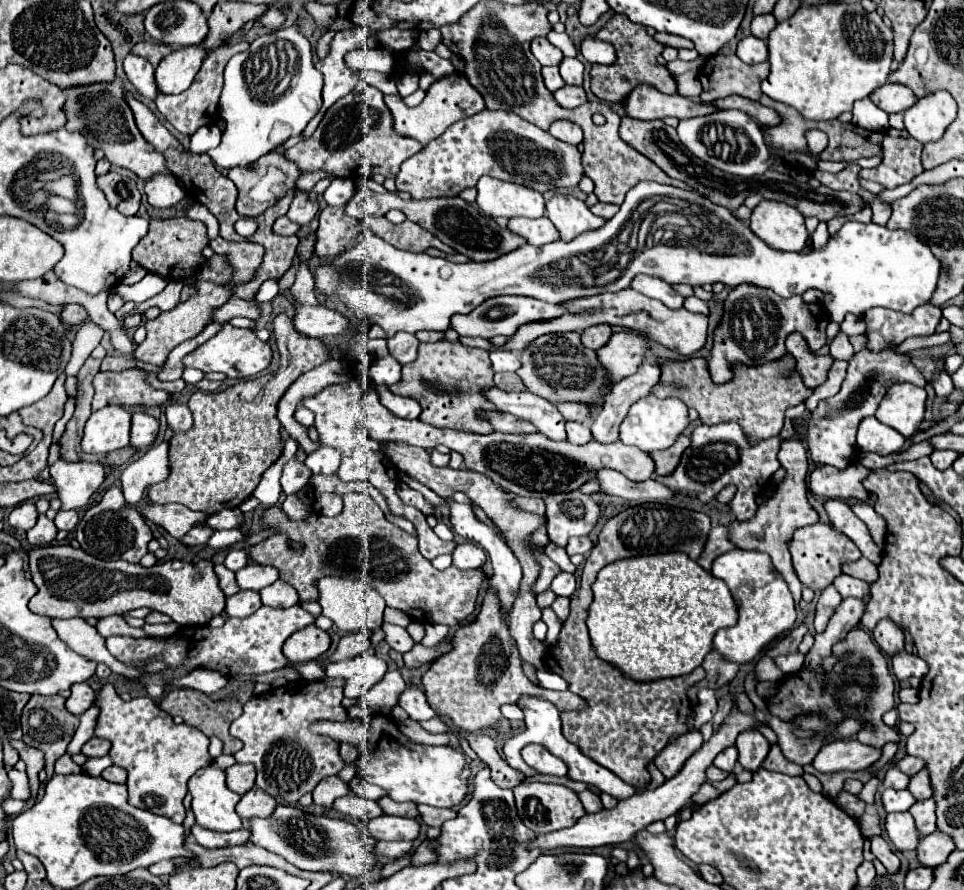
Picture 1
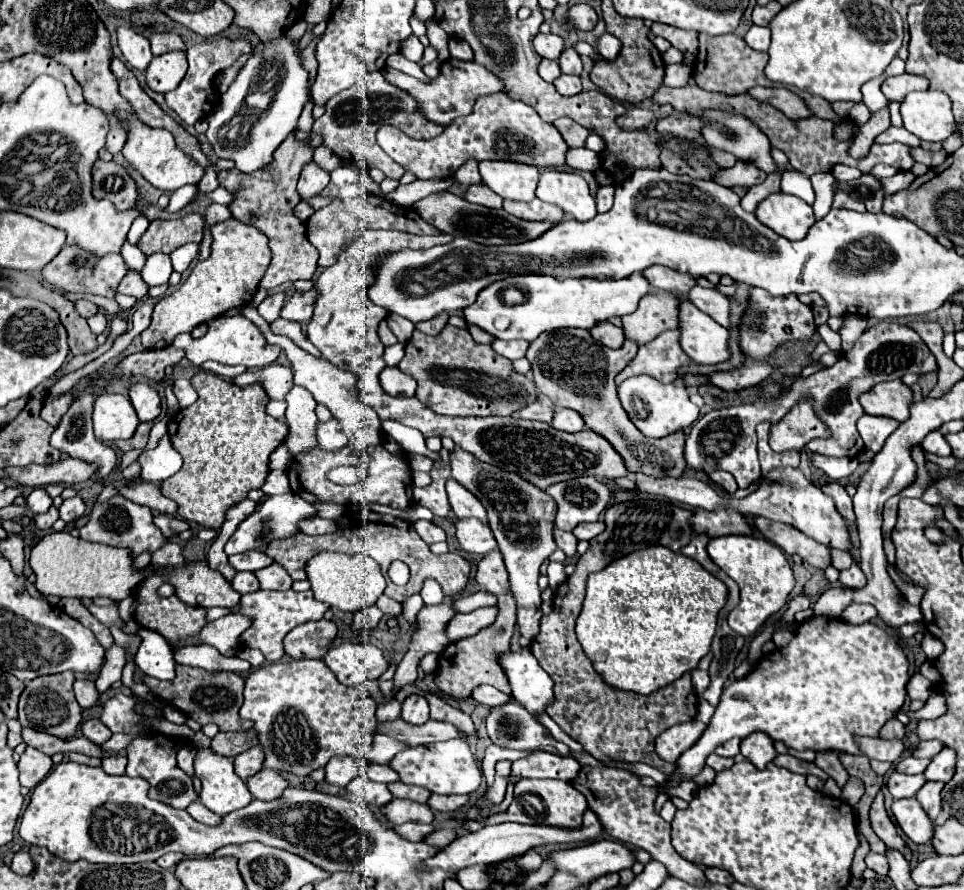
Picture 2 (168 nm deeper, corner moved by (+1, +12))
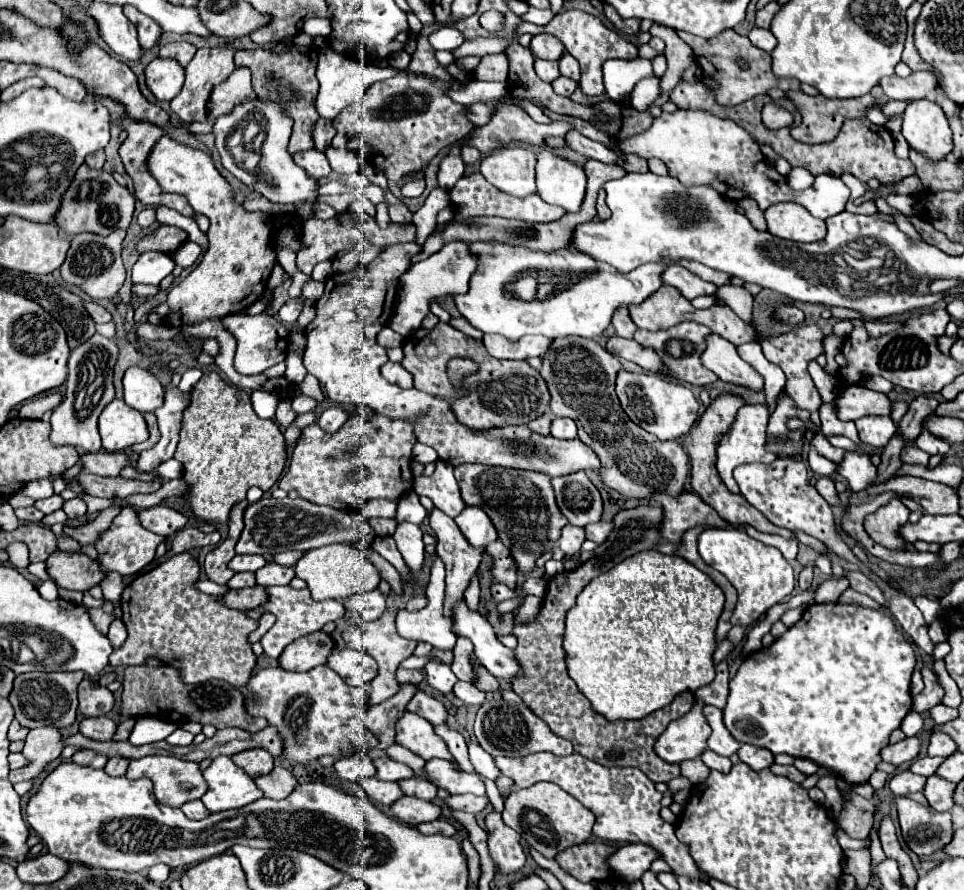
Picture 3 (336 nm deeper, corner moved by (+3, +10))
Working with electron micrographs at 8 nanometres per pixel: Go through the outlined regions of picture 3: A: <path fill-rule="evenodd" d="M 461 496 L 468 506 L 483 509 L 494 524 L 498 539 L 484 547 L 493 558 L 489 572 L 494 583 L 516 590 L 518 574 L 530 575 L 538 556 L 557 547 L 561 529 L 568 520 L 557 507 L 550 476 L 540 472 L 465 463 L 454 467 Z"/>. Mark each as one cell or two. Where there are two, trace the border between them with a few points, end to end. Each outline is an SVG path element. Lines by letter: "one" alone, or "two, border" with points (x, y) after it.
A: two, border (499, 539), (510, 554), (515, 570), (518, 573)

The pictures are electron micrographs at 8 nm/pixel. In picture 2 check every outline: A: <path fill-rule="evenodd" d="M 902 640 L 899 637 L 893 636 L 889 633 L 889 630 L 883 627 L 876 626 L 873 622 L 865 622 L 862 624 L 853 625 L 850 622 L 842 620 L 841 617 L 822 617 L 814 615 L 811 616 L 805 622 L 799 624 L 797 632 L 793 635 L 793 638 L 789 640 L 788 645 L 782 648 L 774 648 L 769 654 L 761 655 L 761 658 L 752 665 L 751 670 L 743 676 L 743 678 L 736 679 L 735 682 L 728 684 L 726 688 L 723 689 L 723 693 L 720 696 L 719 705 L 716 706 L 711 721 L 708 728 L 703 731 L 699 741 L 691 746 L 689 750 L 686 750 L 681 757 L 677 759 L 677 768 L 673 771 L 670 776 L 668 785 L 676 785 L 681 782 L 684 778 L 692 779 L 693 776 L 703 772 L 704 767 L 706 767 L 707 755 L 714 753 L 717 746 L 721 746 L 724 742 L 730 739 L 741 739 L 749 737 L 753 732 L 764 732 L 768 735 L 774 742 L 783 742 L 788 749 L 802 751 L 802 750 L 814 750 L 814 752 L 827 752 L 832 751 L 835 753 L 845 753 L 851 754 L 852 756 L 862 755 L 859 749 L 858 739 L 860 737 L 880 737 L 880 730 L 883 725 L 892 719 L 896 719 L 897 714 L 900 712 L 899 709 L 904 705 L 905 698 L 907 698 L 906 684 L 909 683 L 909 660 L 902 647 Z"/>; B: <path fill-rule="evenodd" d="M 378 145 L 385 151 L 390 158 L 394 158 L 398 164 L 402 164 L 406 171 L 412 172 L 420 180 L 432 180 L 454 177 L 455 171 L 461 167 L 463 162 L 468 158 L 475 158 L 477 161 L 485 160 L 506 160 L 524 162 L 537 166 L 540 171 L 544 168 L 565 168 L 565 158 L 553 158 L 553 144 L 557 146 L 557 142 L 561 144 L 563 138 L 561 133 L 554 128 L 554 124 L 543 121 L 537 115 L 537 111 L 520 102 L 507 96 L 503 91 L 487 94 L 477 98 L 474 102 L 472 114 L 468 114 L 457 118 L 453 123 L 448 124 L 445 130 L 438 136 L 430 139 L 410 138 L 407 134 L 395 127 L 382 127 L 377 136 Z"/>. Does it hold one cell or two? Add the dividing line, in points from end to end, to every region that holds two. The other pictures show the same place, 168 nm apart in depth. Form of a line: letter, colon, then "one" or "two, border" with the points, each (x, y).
A: one
B: one

